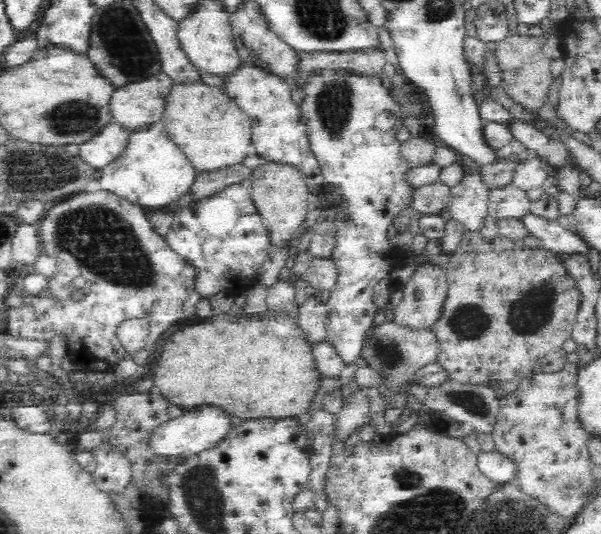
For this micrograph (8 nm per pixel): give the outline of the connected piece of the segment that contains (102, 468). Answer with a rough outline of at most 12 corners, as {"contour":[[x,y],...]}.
{"contour":[[109,438],[94,456],[92,474],[106,494],[124,494],[134,477],[130,462]]}

